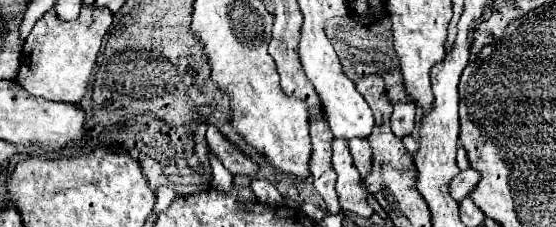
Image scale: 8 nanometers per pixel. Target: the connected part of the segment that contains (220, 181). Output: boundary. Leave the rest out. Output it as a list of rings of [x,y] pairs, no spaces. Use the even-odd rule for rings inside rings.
[[[208,148],[208,158],[210,158],[210,166],[212,166],[212,176],[214,176],[214,182],[212,186],[214,188],[220,188],[220,190],[230,190],[232,188],[232,174],[222,166],[222,162],[210,152]]]

